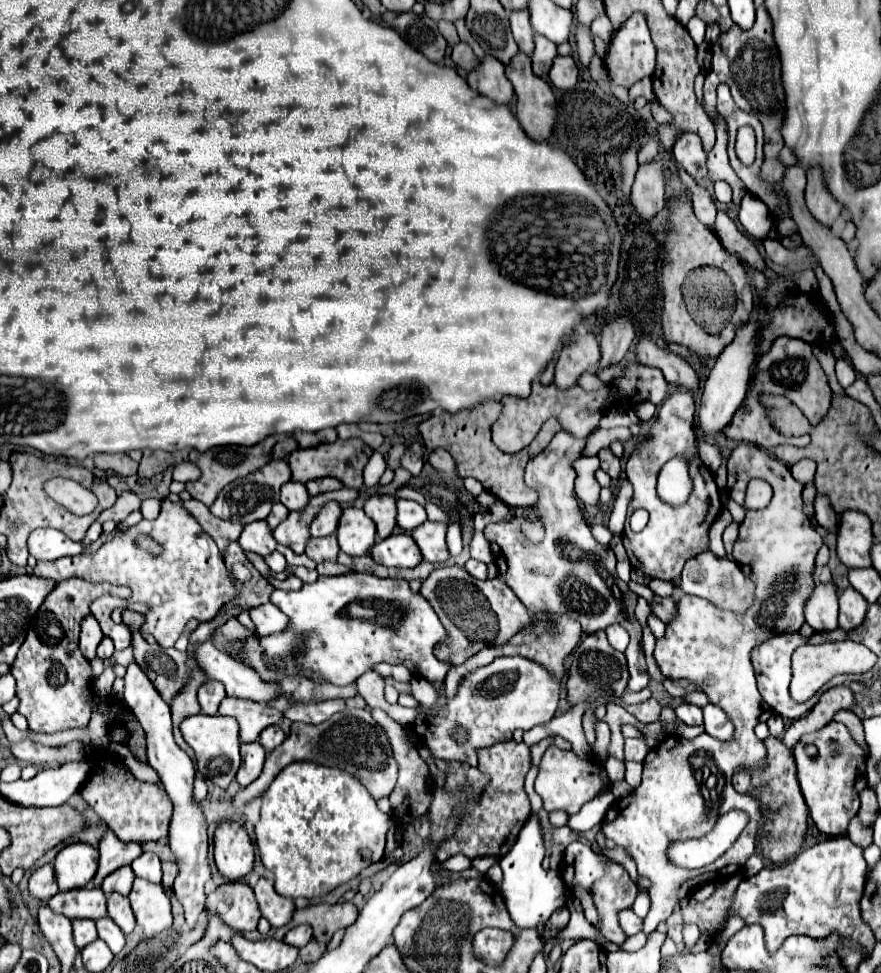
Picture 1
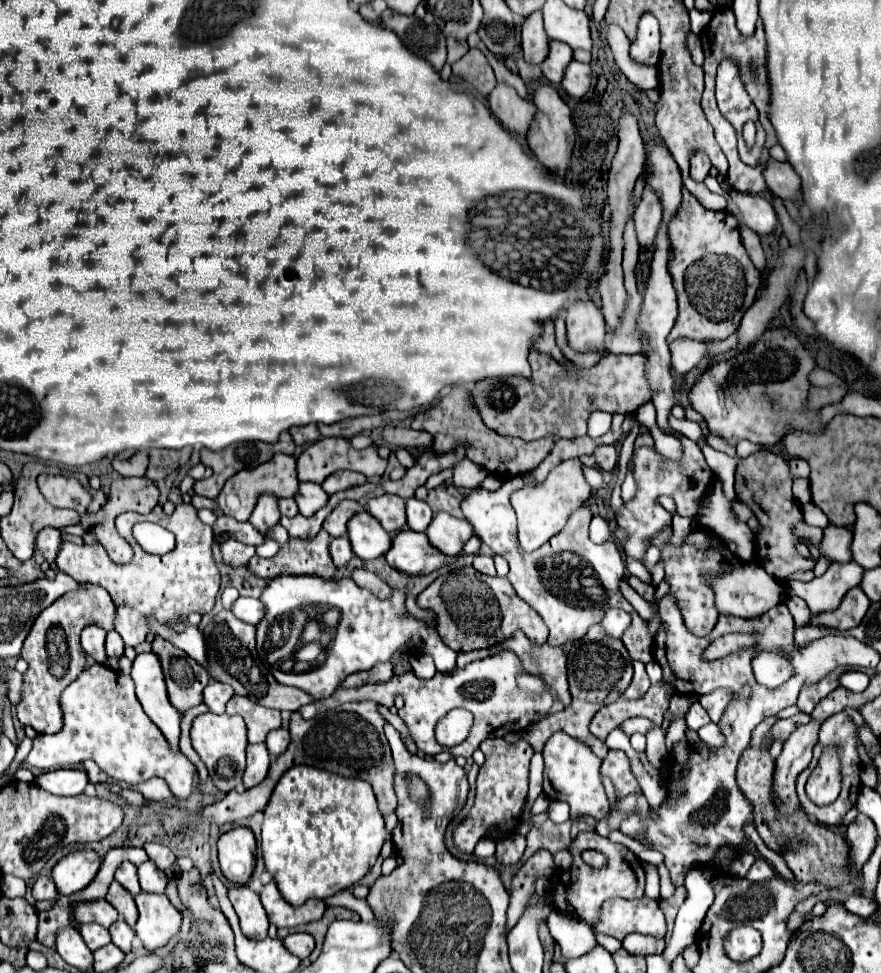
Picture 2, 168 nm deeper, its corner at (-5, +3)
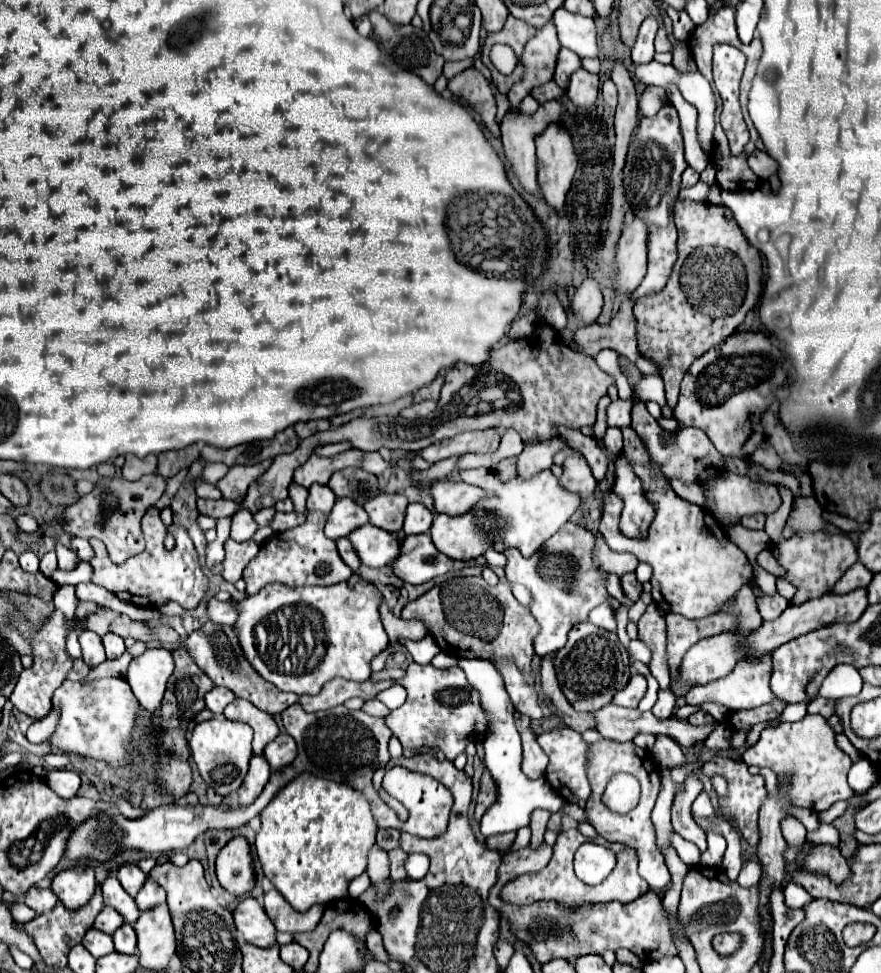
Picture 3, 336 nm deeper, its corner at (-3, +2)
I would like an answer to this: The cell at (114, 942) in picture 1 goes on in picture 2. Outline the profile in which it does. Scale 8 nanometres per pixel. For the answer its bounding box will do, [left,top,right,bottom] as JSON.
[109,918,135,954]

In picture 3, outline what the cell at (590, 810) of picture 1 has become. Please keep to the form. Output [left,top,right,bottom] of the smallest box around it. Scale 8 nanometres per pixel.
[459,659,565,839]

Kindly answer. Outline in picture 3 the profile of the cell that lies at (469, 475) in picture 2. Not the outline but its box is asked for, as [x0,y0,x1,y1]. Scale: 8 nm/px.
[431,469,581,559]

